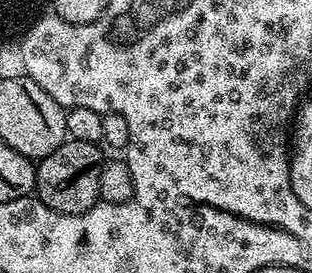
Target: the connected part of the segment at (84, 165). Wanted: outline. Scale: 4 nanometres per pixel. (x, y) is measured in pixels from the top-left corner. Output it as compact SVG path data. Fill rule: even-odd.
M67 140L61 142L48 156L41 158L34 171L34 189L38 201L61 214L87 214L93 206L98 205L100 201L98 189L100 188L104 162L101 149L103 150L103 147L96 142Z

